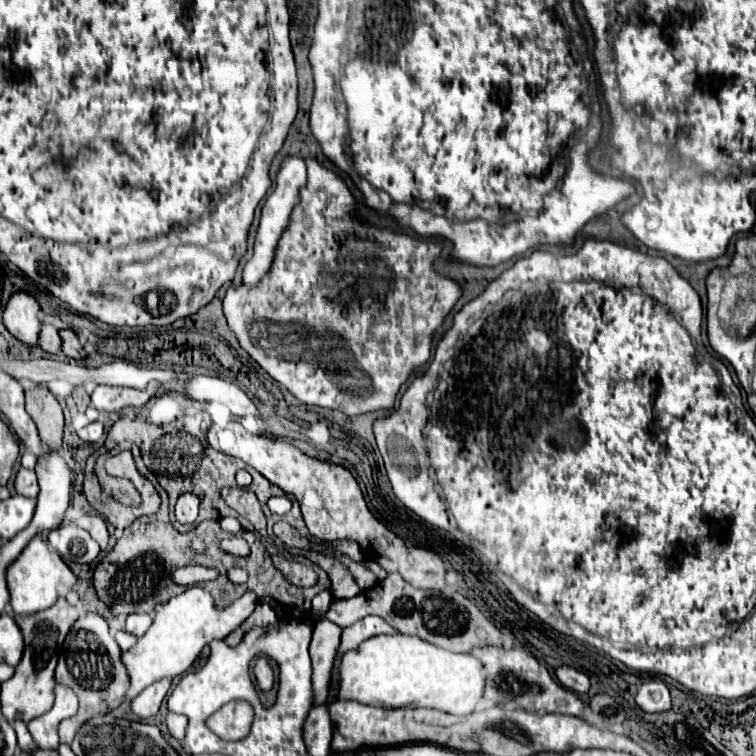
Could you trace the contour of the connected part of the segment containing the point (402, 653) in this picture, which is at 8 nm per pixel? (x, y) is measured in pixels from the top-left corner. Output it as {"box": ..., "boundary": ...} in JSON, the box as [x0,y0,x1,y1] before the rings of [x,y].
{"box":[338,635,484,715],"boundary":[[[378,635],[342,655],[338,699],[376,707],[432,707],[468,715],[484,695],[484,671],[478,659],[452,653],[412,635]]]}

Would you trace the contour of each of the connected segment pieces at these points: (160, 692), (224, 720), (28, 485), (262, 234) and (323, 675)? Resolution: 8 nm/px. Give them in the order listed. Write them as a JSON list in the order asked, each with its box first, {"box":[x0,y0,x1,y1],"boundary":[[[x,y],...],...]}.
[{"box":[132,679,170,717],"boundary":[[[162,679],[158,683],[152,683],[146,687],[134,701],[132,701],[132,711],[138,717],[154,717],[160,711],[160,705],[170,689],[170,679]]]},{"box":[208,703,254,741],"boundary":[[[228,703],[208,719],[208,727],[212,727],[220,737],[236,741],[248,735],[252,721],[254,711],[244,711],[242,705],[236,707],[236,703]]]},{"box":[14,469,38,499],"boundary":[[[20,469],[18,475],[16,475],[16,481],[14,481],[14,487],[16,487],[16,493],[18,495],[36,499],[38,495],[36,473],[34,471],[28,471],[28,469]]]},{"box":[244,157,306,287],"boundary":[[[288,157],[282,163],[282,169],[278,171],[276,181],[278,181],[278,185],[276,185],[274,193],[262,205],[262,217],[260,217],[260,225],[258,225],[256,241],[254,241],[254,255],[244,267],[244,283],[250,285],[250,287],[258,285],[262,281],[262,277],[270,271],[270,265],[272,265],[274,255],[276,255],[278,241],[280,241],[282,233],[288,229],[292,209],[300,203],[300,189],[306,185],[306,163],[300,157]]]},{"box":[310,621,342,707],"boundary":[[[316,621],[312,627],[312,641],[310,641],[310,659],[312,659],[312,689],[314,689],[314,707],[322,705],[328,695],[328,683],[332,673],[332,663],[340,645],[342,629],[328,621]]]}]

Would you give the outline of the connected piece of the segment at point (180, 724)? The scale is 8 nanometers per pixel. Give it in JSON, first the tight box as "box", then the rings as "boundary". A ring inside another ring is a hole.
{"box":[166,713,188,739],"boundary":[[[168,713],[166,725],[168,725],[170,733],[172,733],[176,739],[184,739],[186,727],[188,727],[188,717],[186,717],[186,715],[176,715],[176,713]]]}

